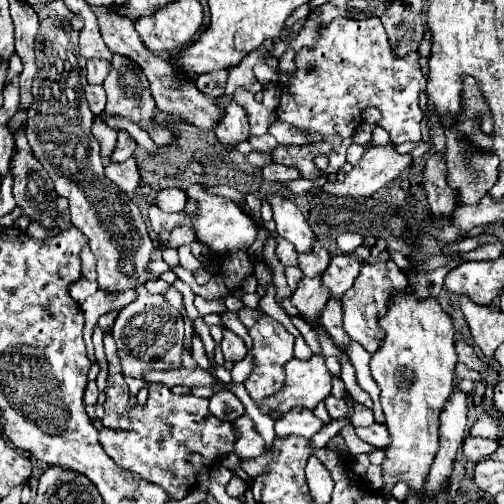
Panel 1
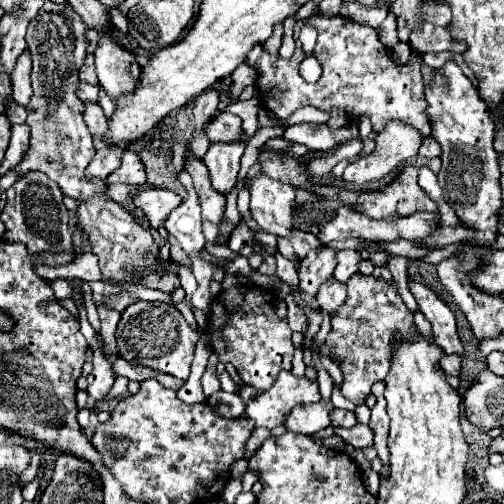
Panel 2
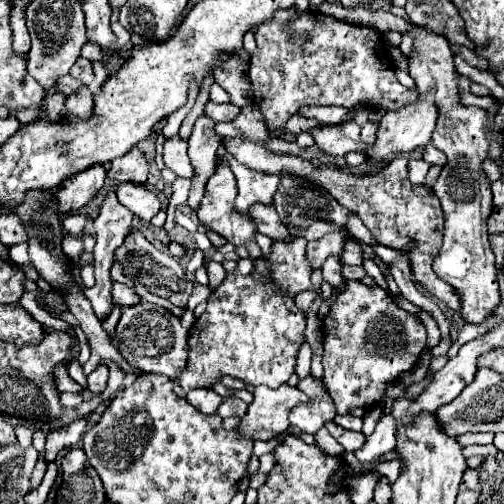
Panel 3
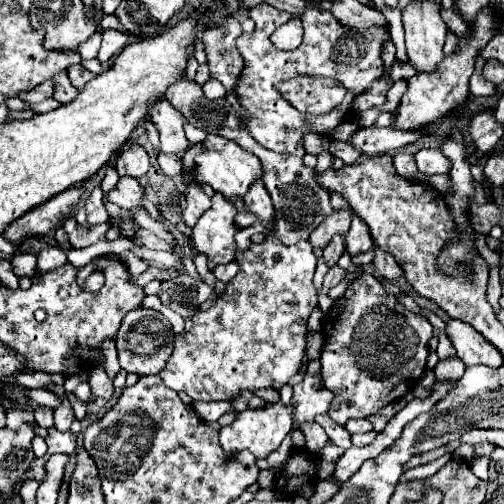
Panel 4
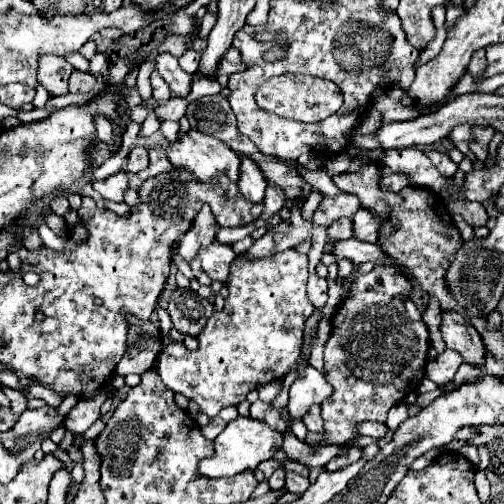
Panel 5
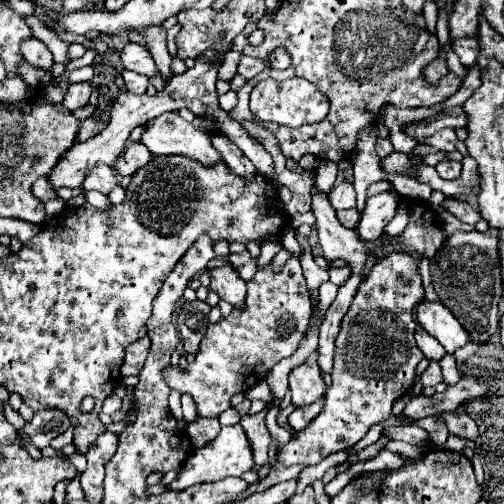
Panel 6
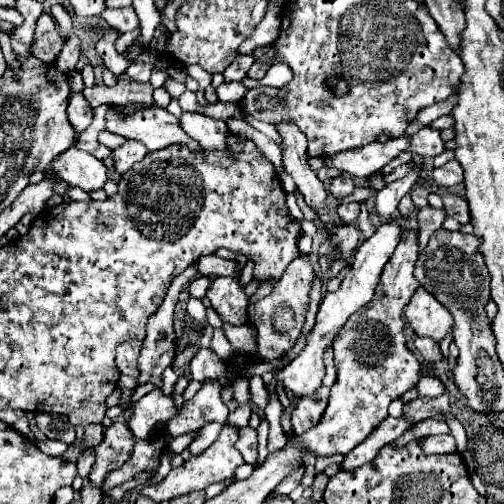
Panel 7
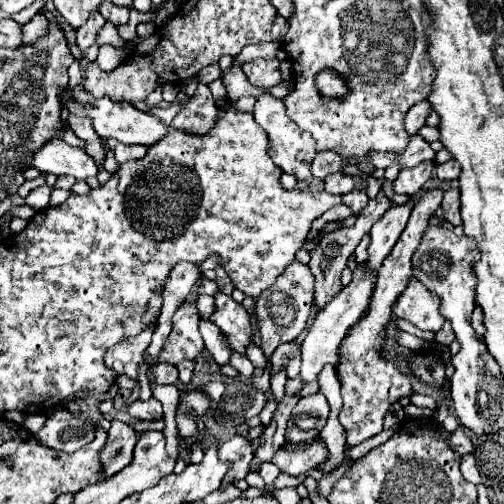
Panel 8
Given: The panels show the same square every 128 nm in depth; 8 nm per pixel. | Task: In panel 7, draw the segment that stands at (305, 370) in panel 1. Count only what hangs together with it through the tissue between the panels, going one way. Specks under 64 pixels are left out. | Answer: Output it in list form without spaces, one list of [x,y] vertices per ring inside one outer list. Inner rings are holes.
[[[224,426],[222,432],[220,432],[220,436],[218,436],[218,440],[210,448],[206,448],[198,456],[192,456],[180,468],[170,470],[170,474],[162,482],[158,482],[154,486],[148,486],[148,488],[142,488],[142,494],[150,496],[154,502],[162,502],[162,500],[170,500],[172,496],[180,496],[180,494],[194,492],[194,490],[204,490],[206,486],[210,486],[214,482],[232,478],[234,472],[236,472],[236,468],[244,464],[244,458],[240,456],[240,452],[236,452],[236,446],[234,446],[236,440],[238,440],[238,428]],[[208,476],[214,476],[214,478],[208,478]]]

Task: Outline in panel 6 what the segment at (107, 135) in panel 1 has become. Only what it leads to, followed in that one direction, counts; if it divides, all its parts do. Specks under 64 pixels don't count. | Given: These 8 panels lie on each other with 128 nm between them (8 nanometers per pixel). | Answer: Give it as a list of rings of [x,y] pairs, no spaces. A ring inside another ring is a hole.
[[[26,40],[22,46],[20,46],[20,52],[24,56],[24,60],[36,68],[42,68],[46,72],[52,72],[54,68],[54,56],[52,52],[48,50],[48,46],[40,40]]]

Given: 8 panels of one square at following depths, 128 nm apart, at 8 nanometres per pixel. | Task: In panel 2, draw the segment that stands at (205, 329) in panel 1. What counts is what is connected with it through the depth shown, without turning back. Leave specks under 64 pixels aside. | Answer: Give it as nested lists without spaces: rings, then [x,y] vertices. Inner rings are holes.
[[[148,188],[148,190],[138,192],[134,196],[134,202],[138,208],[146,212],[150,226],[158,230],[168,220],[170,212],[182,204],[182,196],[166,188]],[[178,266],[178,279],[180,280],[181,286],[185,290],[185,299],[188,303],[190,309],[193,309],[193,305],[191,304],[191,298],[196,291],[198,284],[197,281],[192,273],[192,271],[188,268],[183,266]]]

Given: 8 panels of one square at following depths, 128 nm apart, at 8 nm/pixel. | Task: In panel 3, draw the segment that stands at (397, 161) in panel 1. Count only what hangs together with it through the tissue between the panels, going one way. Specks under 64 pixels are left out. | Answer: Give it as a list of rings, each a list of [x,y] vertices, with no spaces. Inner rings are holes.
[[[420,94],[420,100],[416,104],[410,104],[408,108],[402,108],[400,112],[386,112],[378,124],[378,132],[376,132],[376,144],[368,148],[366,152],[366,164],[378,164],[384,160],[392,160],[398,154],[404,152],[412,152],[420,146],[426,146],[432,142],[432,132],[436,126],[436,106],[432,96],[428,94]]]

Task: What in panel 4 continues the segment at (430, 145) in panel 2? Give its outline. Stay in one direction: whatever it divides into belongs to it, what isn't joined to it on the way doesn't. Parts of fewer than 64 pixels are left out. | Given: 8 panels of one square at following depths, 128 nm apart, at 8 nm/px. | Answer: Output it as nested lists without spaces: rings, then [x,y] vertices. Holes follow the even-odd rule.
[[[422,148],[416,154],[416,162],[418,162],[418,170],[426,176],[432,174],[446,174],[450,164],[448,158],[438,150],[438,148]]]

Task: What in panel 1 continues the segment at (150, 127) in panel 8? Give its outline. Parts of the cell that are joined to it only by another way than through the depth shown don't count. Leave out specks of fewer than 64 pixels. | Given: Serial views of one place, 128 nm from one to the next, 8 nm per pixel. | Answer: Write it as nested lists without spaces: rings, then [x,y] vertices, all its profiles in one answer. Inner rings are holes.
[[[268,196],[268,202],[272,204],[276,234],[292,242],[300,254],[312,252],[316,234],[308,218],[298,210],[298,206],[292,200],[286,200],[282,196]]]

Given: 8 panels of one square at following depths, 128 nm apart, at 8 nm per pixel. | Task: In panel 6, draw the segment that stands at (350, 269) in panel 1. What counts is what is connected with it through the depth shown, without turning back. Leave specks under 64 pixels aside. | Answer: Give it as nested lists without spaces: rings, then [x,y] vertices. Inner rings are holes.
[[[396,190],[382,192],[366,200],[366,206],[360,214],[360,224],[358,224],[358,234],[362,240],[376,242],[382,236],[384,228],[390,224],[390,220],[396,214],[396,208],[398,208],[396,200],[398,200]]]

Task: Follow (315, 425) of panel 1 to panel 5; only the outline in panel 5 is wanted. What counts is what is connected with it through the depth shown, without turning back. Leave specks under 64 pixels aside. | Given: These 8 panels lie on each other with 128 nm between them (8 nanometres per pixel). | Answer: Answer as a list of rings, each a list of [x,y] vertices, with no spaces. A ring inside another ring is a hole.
[[[308,364],[290,386],[290,400],[286,408],[292,418],[302,420],[314,404],[322,404],[330,394],[332,386],[326,382],[324,374]]]

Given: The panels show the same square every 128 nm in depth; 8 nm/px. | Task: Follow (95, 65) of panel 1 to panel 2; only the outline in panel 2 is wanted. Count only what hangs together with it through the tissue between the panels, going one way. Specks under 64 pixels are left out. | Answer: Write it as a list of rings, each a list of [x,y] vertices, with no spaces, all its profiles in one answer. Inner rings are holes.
[[[88,54],[84,60],[84,68],[80,68],[80,80],[88,84],[98,84],[96,80],[96,66],[94,66],[94,54]]]

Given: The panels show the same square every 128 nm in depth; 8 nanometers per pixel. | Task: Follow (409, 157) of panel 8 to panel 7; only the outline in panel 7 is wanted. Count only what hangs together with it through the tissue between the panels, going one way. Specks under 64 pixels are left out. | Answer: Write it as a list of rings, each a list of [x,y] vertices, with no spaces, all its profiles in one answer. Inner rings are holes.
[[[424,126],[418,134],[410,138],[408,150],[420,156],[436,156],[436,154],[442,154],[446,148],[444,148],[444,140],[440,138],[440,132],[430,126]]]

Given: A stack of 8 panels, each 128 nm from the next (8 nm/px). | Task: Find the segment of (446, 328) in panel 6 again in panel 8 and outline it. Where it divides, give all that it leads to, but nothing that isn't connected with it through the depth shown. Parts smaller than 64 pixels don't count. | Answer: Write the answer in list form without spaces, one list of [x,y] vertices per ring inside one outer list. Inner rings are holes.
[[[416,278],[410,280],[400,300],[394,304],[394,316],[404,318],[430,334],[436,334],[446,322],[444,316],[440,314],[438,296],[424,288],[424,284],[420,284]]]

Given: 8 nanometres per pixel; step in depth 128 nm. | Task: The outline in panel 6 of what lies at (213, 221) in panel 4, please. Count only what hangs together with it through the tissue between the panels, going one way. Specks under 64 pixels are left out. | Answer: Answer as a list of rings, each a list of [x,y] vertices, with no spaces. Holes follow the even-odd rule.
[[[224,264],[220,268],[210,268],[210,290],[214,290],[222,300],[232,306],[244,306],[246,282],[238,276],[232,264]]]

